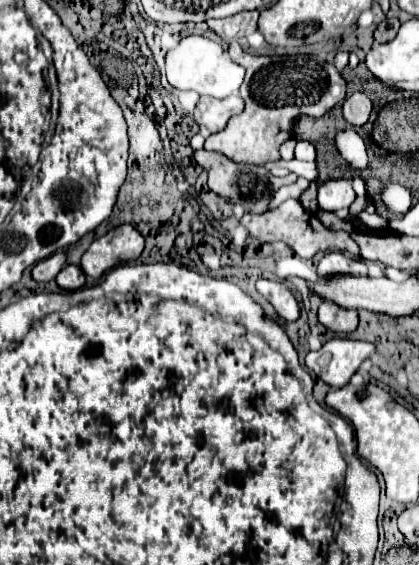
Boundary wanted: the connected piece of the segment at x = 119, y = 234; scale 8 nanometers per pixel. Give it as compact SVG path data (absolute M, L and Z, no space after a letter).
M123 224L109 230L105 236L97 238L81 258L81 268L87 276L99 280L107 270L137 260L145 248L145 240L141 232L131 226Z

